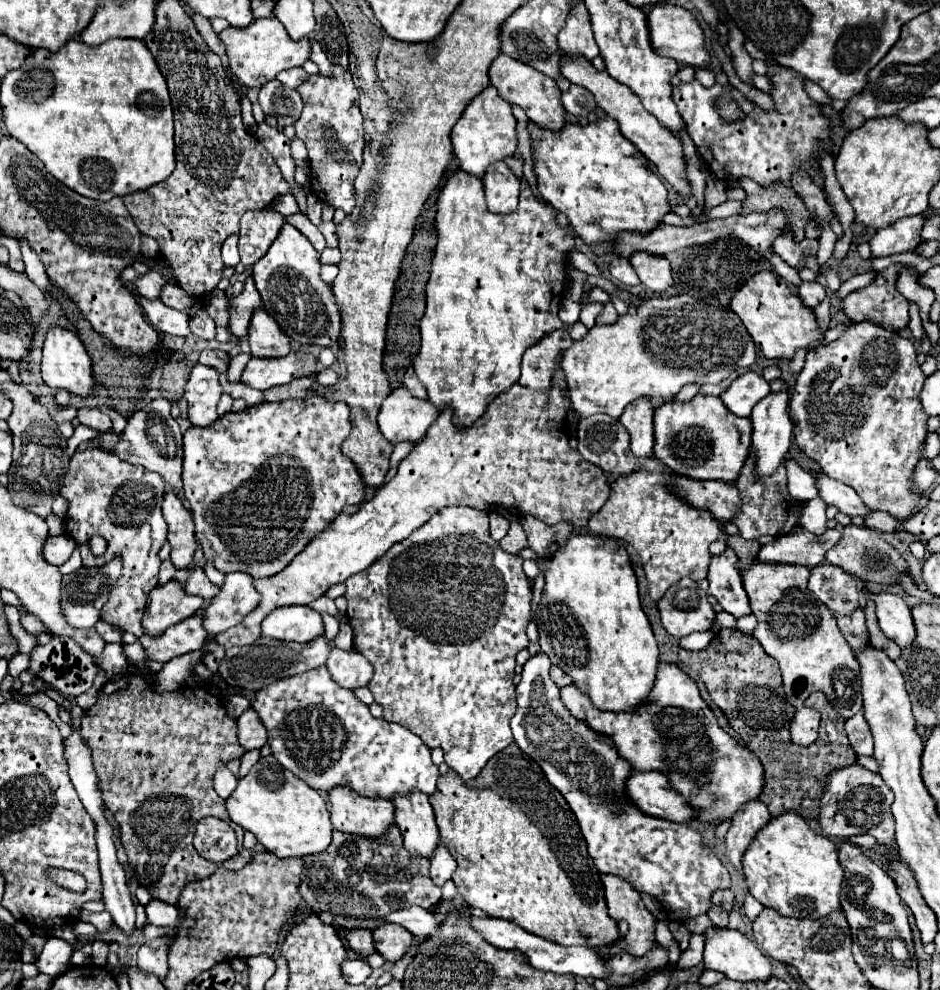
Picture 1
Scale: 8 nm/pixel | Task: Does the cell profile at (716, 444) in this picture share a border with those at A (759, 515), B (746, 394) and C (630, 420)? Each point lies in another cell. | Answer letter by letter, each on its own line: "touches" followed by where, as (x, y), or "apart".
A: touches (741, 467)
B: touches (730, 410)
C: touches (653, 432)

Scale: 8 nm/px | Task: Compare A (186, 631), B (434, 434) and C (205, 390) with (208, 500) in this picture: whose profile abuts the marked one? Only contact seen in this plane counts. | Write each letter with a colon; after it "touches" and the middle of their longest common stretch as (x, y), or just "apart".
A: apart
B: touches (301, 551)
C: touches (207, 426)

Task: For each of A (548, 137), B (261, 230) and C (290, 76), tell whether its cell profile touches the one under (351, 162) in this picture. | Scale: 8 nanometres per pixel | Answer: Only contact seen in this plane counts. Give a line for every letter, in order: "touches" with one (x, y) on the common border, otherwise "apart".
A: apart
B: apart
C: touches (303, 82)

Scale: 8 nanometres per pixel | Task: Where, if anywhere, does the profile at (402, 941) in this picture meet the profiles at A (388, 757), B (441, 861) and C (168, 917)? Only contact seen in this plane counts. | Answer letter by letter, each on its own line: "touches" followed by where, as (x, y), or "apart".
A: apart
B: apart
C: apart

